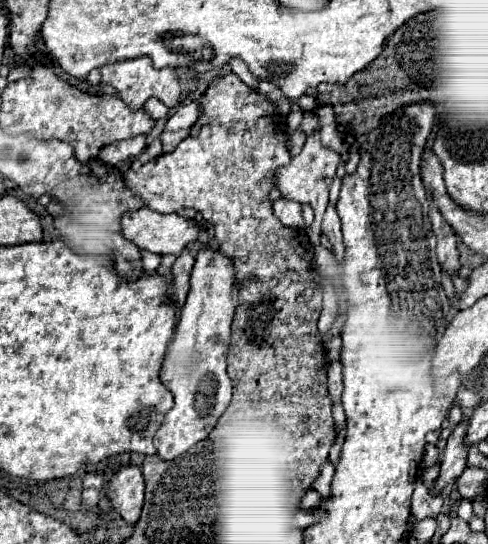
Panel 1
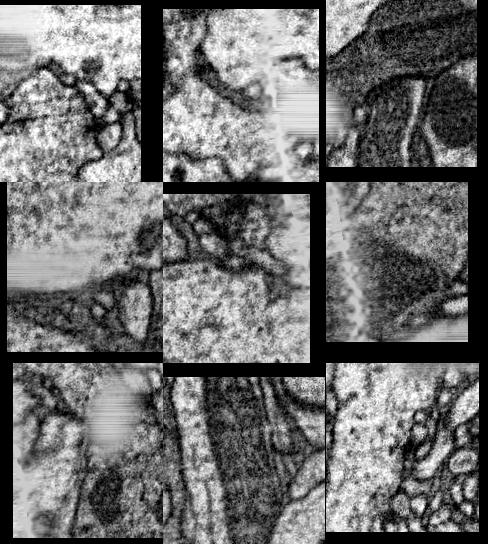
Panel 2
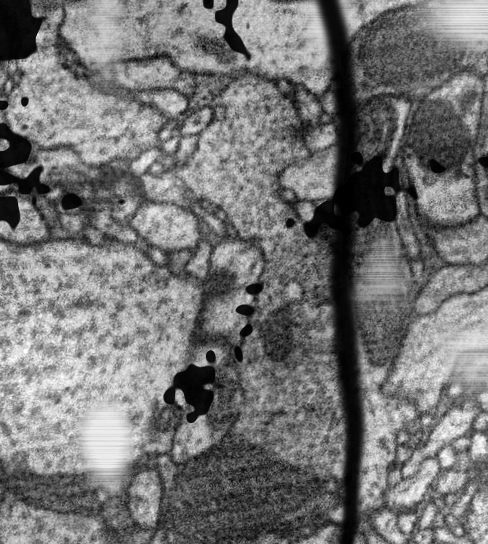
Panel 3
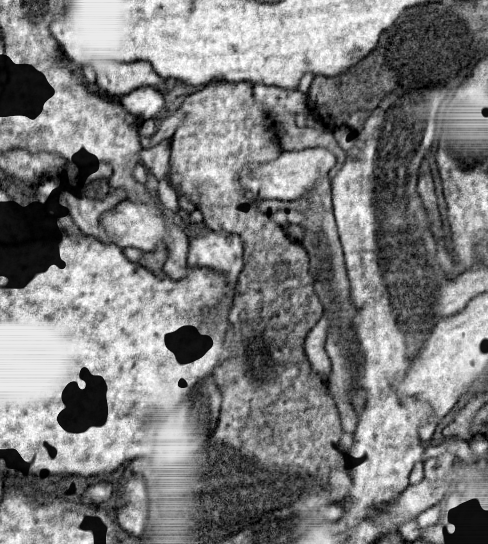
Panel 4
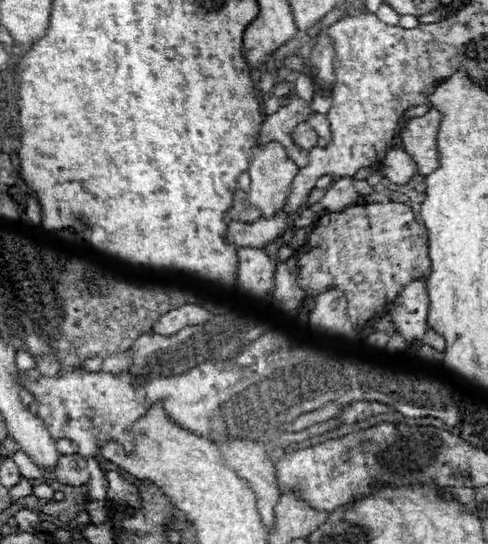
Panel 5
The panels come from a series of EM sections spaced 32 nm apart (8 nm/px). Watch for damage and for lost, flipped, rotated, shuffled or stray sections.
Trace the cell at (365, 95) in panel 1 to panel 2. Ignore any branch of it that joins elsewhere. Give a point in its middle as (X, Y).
(425, 29)

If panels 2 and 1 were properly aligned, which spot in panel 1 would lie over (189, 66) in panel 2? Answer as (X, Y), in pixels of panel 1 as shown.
(33, 50)

